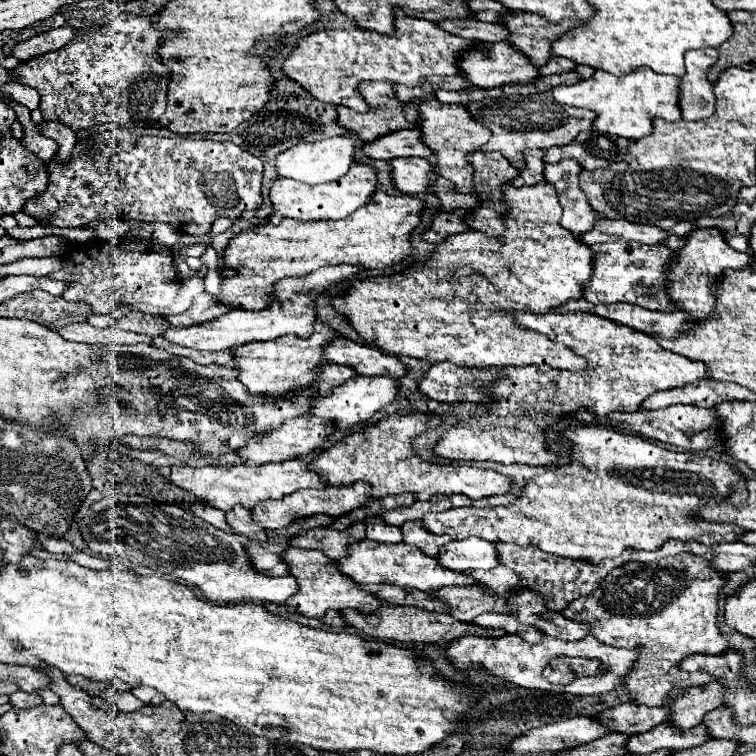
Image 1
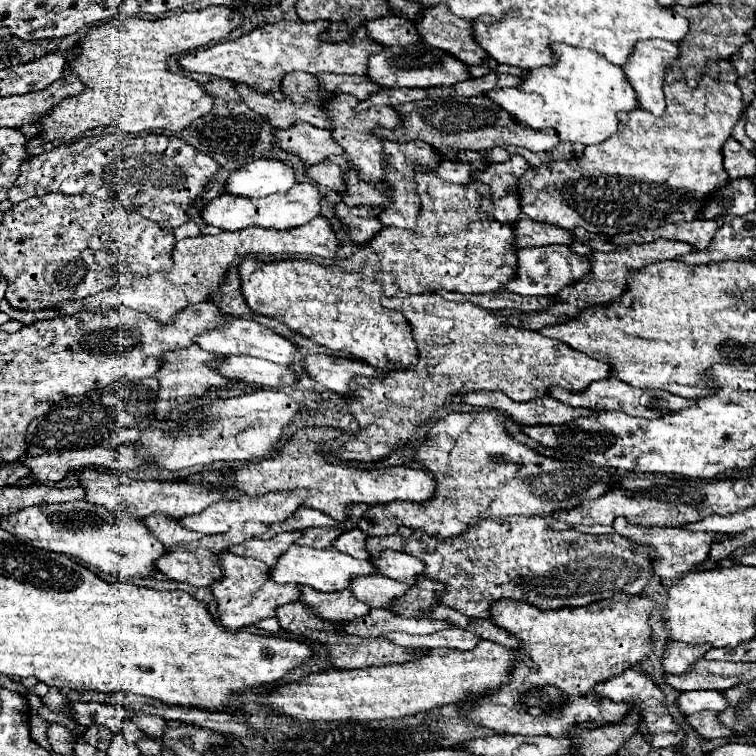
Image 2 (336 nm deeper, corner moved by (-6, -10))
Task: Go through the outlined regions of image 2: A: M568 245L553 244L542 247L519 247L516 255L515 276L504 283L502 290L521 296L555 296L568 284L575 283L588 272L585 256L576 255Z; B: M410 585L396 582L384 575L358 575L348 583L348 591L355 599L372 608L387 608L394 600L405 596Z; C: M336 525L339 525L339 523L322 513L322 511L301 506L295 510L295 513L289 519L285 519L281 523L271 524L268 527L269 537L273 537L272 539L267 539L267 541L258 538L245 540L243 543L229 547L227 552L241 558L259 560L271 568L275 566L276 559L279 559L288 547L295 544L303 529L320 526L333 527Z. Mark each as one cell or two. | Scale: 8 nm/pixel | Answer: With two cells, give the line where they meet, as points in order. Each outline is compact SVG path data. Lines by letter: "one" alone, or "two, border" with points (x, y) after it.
A: one
B: one
C: two, border (299, 532), (283, 531), (272, 536)

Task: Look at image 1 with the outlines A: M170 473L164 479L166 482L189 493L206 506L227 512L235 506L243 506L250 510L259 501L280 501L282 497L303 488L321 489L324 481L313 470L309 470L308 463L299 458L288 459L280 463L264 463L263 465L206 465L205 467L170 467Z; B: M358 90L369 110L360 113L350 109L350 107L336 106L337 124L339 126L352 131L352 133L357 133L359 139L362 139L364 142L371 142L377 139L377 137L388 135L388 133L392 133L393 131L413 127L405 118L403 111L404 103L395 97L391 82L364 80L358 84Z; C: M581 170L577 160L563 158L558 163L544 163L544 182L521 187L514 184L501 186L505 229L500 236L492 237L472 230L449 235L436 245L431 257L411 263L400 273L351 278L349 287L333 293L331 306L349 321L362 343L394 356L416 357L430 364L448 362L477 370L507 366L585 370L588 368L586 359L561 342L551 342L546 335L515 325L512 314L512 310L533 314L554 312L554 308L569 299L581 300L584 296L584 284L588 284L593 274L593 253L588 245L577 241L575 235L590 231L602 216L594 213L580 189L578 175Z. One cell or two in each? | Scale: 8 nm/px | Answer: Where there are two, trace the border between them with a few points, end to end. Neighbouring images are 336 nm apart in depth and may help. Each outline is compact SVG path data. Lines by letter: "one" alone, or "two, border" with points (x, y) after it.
A: one
B: one
C: two, border (544, 182), (548, 182), (556, 191), (561, 208), (558, 222), (574, 235)

